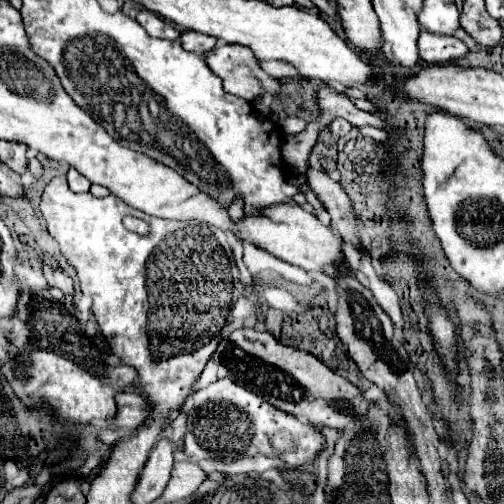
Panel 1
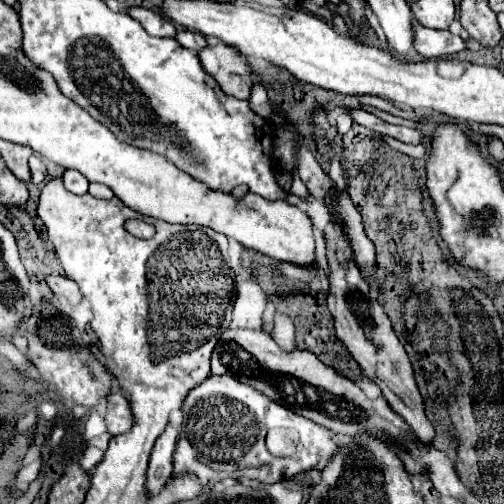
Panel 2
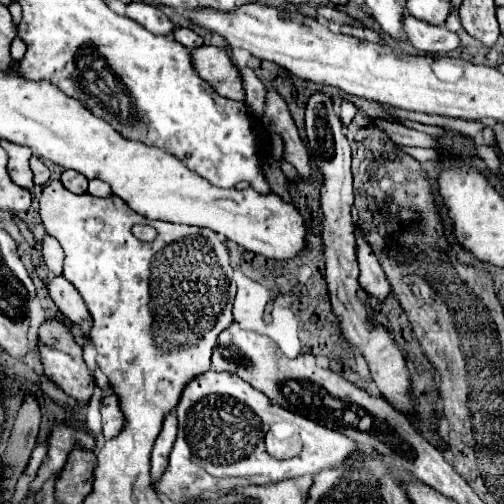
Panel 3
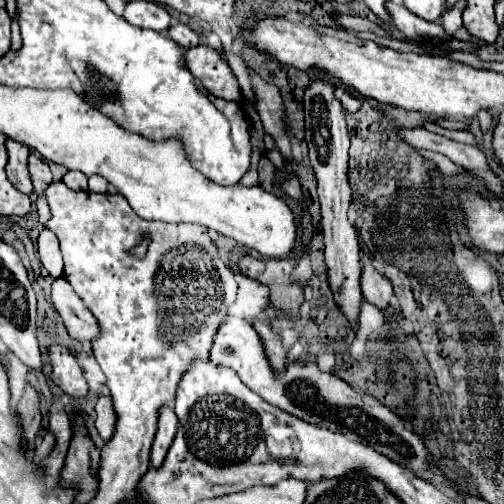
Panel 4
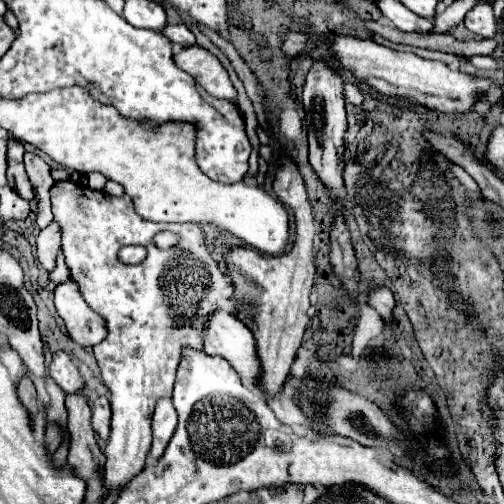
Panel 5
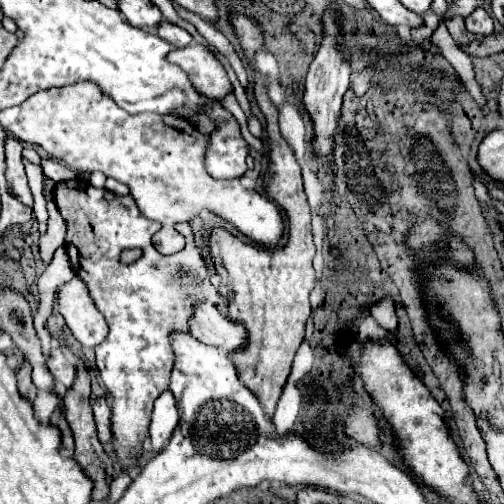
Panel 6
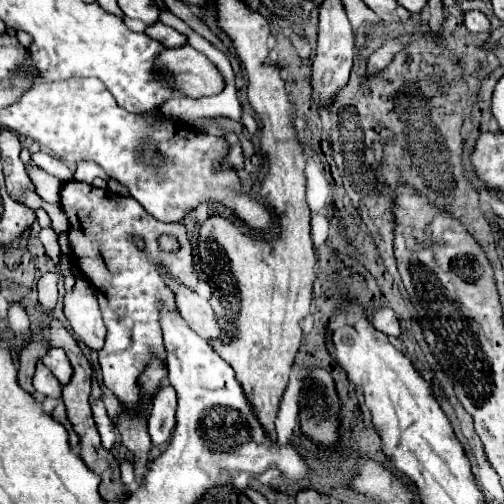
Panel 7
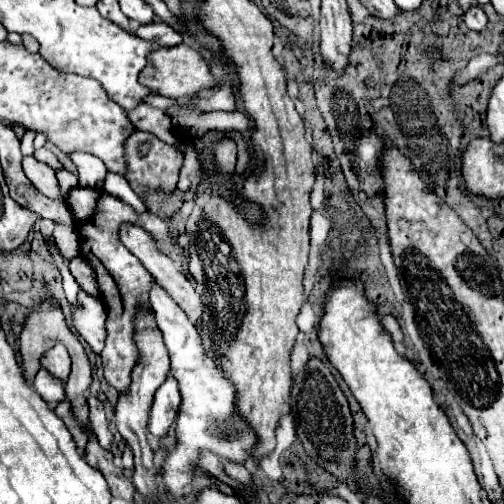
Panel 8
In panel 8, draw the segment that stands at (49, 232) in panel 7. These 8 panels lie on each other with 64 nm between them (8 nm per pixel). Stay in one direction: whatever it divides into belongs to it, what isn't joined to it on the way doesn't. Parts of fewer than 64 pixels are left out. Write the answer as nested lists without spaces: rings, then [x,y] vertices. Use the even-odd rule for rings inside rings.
[[[48,244],[48,248],[50,248],[50,252],[54,254],[54,258],[56,258],[56,262],[58,262],[58,269],[62,275],[63,289],[68,302],[74,307],[80,307],[80,303],[77,300],[80,287],[70,273],[67,262],[64,262],[64,258],[58,254],[58,250],[56,250],[54,246]]]

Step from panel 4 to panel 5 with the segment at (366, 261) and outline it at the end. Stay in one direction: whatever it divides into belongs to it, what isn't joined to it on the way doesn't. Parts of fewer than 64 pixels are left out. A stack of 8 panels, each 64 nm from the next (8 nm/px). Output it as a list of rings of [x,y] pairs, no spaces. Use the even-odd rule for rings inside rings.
[[[376,288],[376,290],[370,290],[368,292],[368,304],[382,316],[382,320],[386,324],[390,324],[394,320],[392,316],[392,310],[396,306],[396,300],[392,296],[392,292],[388,288]]]

